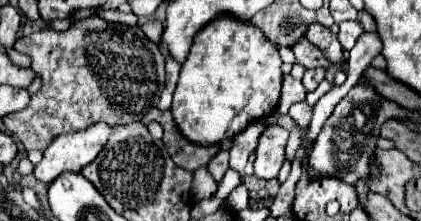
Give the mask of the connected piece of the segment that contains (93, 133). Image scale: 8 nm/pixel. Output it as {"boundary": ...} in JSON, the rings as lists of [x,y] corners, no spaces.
{"boundary":[[[101,121],[83,131],[71,131],[55,137],[53,143],[43,151],[41,163],[35,165],[37,179],[49,185],[65,171],[83,169],[99,155],[113,131],[113,125]]]}

